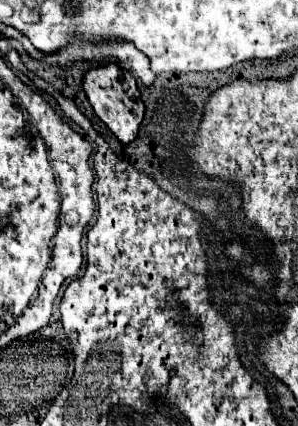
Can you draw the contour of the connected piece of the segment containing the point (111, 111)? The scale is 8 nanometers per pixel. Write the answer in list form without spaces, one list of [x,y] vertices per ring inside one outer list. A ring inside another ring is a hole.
[[[106,63],[100,67],[92,67],[84,73],[82,79],[82,87],[84,93],[94,109],[94,113],[106,123],[106,127],[122,141],[122,143],[130,143],[136,139],[138,127],[144,119],[144,103],[140,99],[140,91],[136,85],[136,79],[124,71],[118,63]]]

